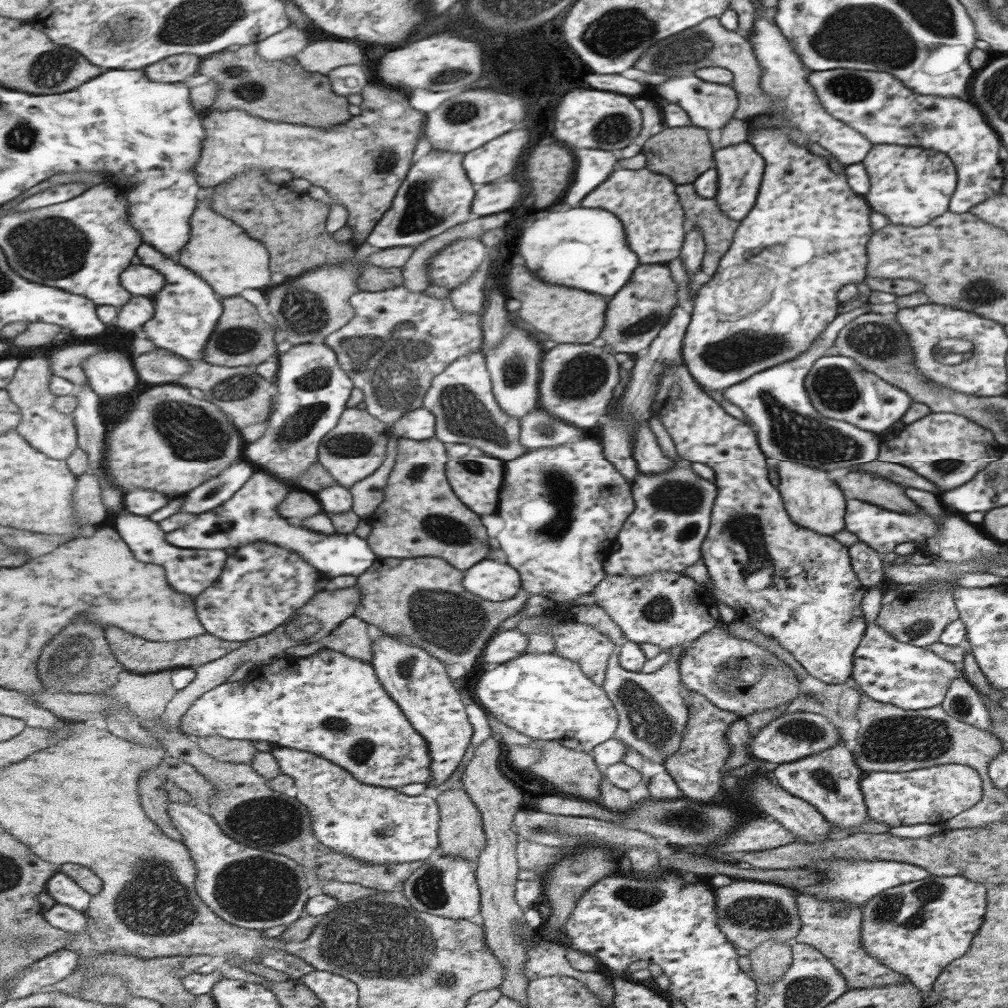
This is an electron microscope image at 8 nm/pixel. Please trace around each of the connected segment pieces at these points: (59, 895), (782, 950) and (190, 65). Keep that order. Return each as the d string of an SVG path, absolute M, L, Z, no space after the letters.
M57 872L46 884L47 892L54 896L59 904L66 904L85 912L90 907L92 894L89 894L80 884L71 877Z
M772 938L749 950L750 974L760 982L773 982L789 968L792 949Z
M175 54L168 56L156 64L151 64L147 70L147 76L155 82L185 82L189 77L201 70L203 58L196 54Z

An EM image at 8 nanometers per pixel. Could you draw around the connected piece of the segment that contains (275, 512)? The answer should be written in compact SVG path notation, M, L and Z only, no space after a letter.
M258 470L227 504L213 508L207 514L201 514L191 526L183 530L169 532L167 540L178 548L204 550L239 549L245 547L245 544L265 540L271 544L279 544L287 550L295 550L307 563L317 568L317 571L327 573L329 580L347 575L359 578L376 565L378 557L375 555L375 550L371 549L368 539L359 538L354 533L344 535L337 532L328 535L303 525L295 526L295 523L283 518L279 514L279 504L293 490L295 490L293 485L286 483L275 473Z

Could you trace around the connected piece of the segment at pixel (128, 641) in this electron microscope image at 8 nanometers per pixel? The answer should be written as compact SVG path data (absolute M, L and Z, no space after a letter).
M117 626L107 628L107 640L113 649L114 655L118 661L123 664L126 670L137 674L149 674L149 672L161 672L161 670L175 669L177 667L196 667L205 662L213 662L228 652L237 650L243 646L244 642L231 642L223 640L211 633L205 633L201 636L191 638L191 640L182 640L179 642L151 642L145 638L139 638L132 632L125 632Z

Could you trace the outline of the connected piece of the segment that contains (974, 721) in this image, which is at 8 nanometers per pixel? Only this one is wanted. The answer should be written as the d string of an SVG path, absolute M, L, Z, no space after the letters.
M965 677L951 680L940 705L947 714L957 720L991 733L990 714L977 690L965 680Z

